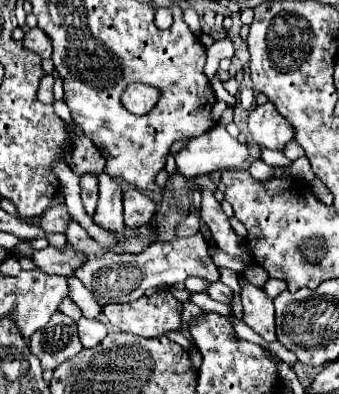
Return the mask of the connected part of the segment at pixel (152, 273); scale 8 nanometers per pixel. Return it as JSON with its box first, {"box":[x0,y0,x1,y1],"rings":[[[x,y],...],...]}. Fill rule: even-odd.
{"box":[65,221,219,307],"rings":[[[75,221],[69,223],[65,235],[69,245],[85,253],[87,263],[75,271],[75,277],[93,293],[93,297],[97,299],[101,307],[109,303],[129,303],[137,297],[143,297],[145,289],[149,287],[157,287],[163,283],[167,285],[183,283],[187,277],[201,277],[201,279],[207,279],[209,283],[219,281],[219,271],[207,255],[207,241],[203,239],[201,233],[193,237],[185,237],[185,239],[175,237],[171,241],[155,241],[143,253],[137,253],[137,255],[105,251]]]}

